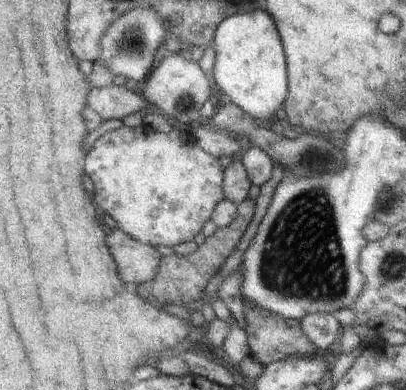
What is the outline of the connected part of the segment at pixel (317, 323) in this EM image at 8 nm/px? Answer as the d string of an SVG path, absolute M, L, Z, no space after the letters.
M316 312L305 315L300 321L304 335L319 348L327 348L342 333L342 326L332 314Z

